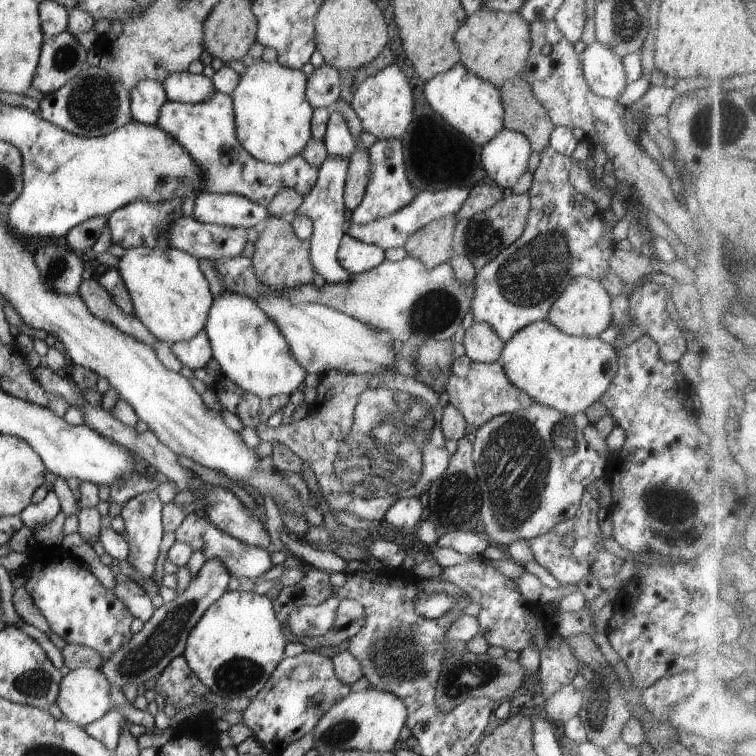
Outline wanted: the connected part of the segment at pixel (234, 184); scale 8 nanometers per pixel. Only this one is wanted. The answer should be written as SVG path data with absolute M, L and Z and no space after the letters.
M215 91L200 104L168 100L162 104L156 124L168 132L192 156L192 160L196 160L196 164L200 164L204 172L203 192L242 195L254 204L267 207L273 196L282 189L292 189L298 194L307 195L316 184L318 168L308 164L302 155L292 156L282 164L272 164L256 160L242 148L236 138L234 107L232 97L228 94Z

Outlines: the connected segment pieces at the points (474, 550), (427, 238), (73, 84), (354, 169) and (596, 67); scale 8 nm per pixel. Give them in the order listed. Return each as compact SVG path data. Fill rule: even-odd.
M452 531L439 535L434 543L443 548L452 548L456 552L467 554L468 556L479 556L491 546L488 536L478 531Z
M455 215L444 216L416 230L403 244L407 255L417 258L428 268L448 262L452 256L452 236L457 219Z
M87 66L62 88L39 101L40 118L81 137L101 137L132 122L130 93L100 66Z
M368 148L356 149L349 158L348 174L344 186L344 202L348 212L354 210L362 202L368 186L370 170L372 170L372 164L370 164Z
M598 42L588 44L580 56L582 74L590 90L596 96L617 100L629 83L620 58Z

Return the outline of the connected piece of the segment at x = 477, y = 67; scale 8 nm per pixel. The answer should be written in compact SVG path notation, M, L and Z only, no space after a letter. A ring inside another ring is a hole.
M481 8L468 16L464 24L457 28L454 42L460 51L460 63L474 76L500 88L506 80L520 76L532 48L530 23L518 11L504 12Z

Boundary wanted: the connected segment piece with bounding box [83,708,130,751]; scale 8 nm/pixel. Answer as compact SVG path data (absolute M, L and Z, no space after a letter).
M112 708L100 720L86 725L83 729L90 738L102 742L108 750L113 751L118 746L118 740L120 740L124 726L129 723L122 710Z

